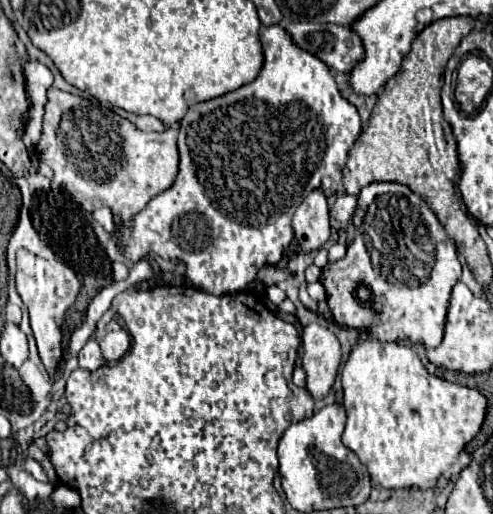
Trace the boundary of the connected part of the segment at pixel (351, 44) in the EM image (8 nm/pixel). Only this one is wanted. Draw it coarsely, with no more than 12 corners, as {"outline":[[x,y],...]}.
{"outline":[[295,23],[293,41],[333,71],[349,73],[363,59],[355,29]]}

